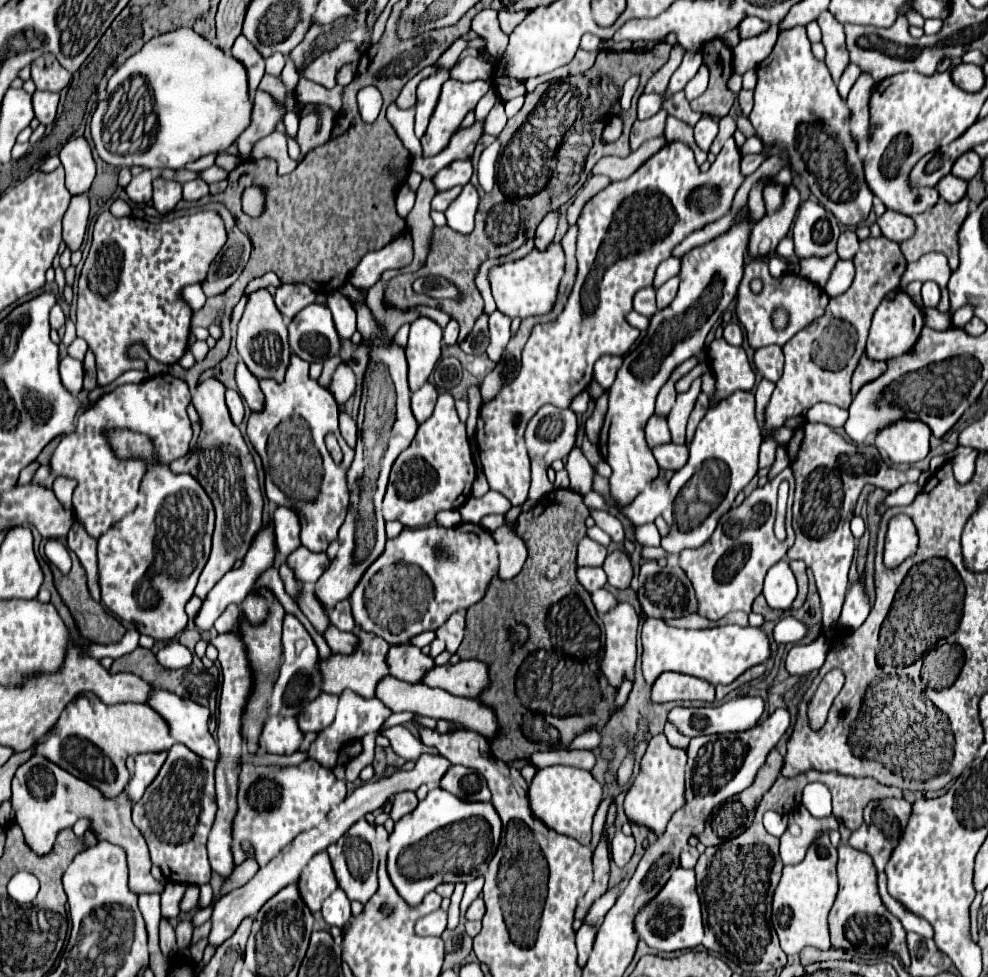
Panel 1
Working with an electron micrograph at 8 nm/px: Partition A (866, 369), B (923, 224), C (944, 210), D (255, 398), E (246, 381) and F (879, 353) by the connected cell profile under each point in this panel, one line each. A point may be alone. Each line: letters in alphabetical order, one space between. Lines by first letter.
A
B C
D E
F

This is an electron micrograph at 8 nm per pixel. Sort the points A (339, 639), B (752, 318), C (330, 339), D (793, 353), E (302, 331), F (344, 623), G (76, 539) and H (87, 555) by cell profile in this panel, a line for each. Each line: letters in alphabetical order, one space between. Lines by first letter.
A
B
C E
D
F
G H

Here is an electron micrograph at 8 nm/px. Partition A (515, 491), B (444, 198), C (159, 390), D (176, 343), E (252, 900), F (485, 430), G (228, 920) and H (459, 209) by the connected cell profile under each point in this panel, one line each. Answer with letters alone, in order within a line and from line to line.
A F
B
C
D
E G
H

